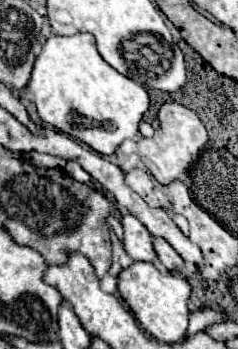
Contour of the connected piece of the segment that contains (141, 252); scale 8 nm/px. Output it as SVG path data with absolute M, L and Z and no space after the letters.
M130 213L122 215L122 227L124 227L124 249L126 253L136 261L154 261L156 253L152 249L152 235L148 229Z

